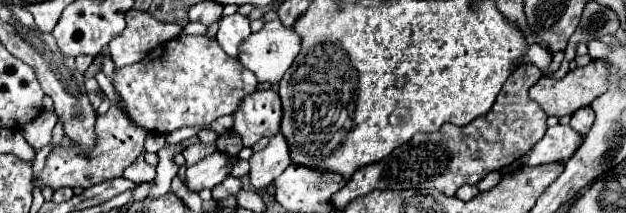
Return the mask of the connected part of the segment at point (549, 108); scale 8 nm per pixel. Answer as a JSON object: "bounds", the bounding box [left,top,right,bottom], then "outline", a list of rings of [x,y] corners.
{"bounds":[530,60,610,116],"outline":[[[592,60],[588,66],[576,68],[574,72],[568,72],[562,80],[550,78],[550,76],[542,76],[532,88],[530,88],[530,98],[534,102],[538,102],[544,112],[548,116],[564,116],[564,114],[572,114],[582,106],[590,106],[594,98],[602,96],[602,92],[606,92],[608,88],[608,78],[610,78],[610,64],[604,60]]]}

